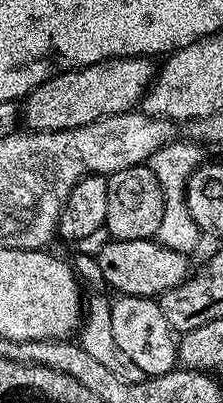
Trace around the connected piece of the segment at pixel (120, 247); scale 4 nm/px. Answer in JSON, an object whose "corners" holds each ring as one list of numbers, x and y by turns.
{"corners":[[111,239,97,252,102,282,108,284,119,295,146,295,158,297,169,289,181,285,192,274,193,266,186,254,167,248,155,239,121,241]]}

